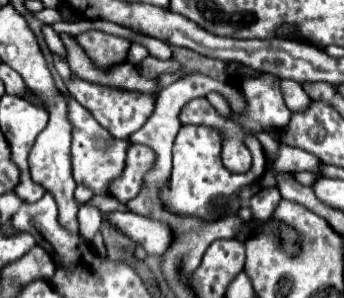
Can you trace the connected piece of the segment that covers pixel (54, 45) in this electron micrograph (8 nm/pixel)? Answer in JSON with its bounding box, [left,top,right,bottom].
[42,26,68,60]

